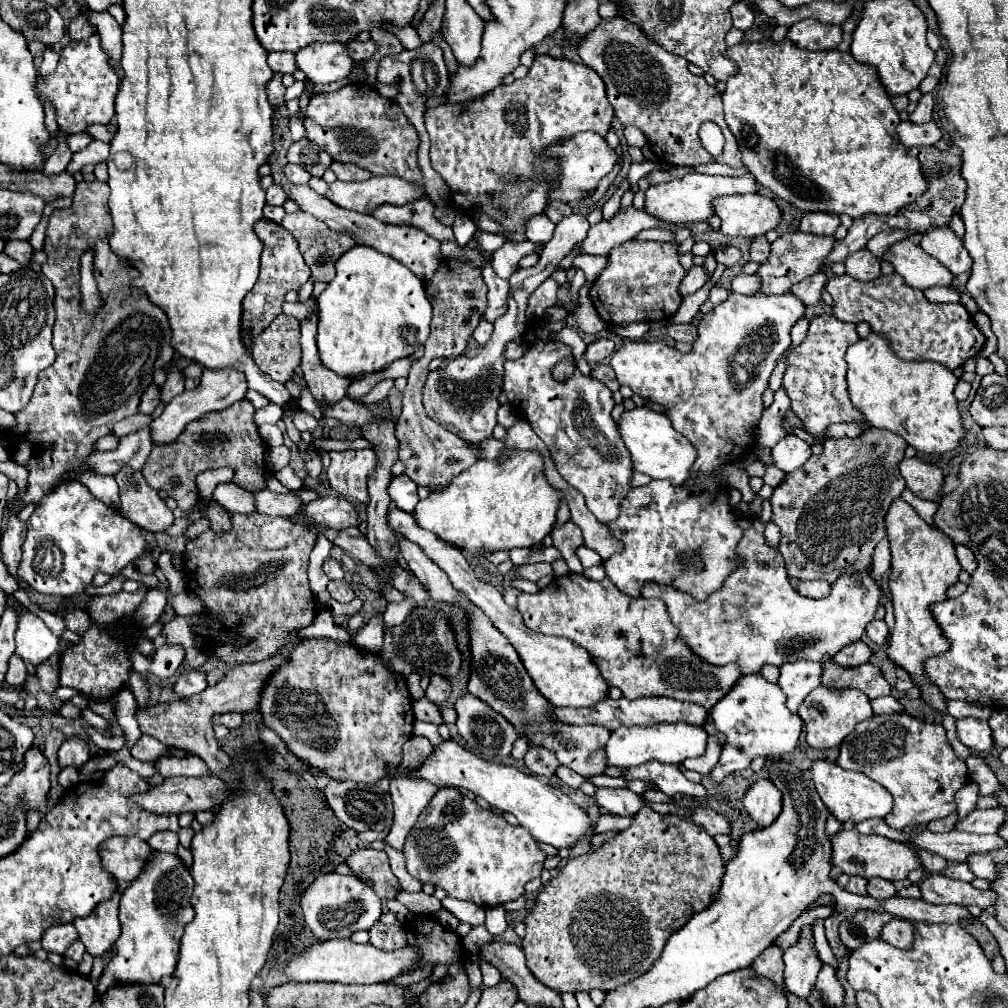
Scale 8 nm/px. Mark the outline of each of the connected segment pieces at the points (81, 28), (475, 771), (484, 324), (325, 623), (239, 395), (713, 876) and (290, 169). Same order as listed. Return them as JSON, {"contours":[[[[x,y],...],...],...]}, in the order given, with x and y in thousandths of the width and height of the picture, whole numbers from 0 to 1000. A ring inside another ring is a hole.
{"contours":[[[[79,14],[77,18],[73,18],[67,26],[67,32],[71,34],[71,40],[83,40],[89,38],[93,34],[91,26],[87,26],[87,20],[83,18],[83,14]]],[[[444,734],[438,740],[431,742],[427,754],[423,756],[423,760],[417,760],[413,770],[431,776],[437,782],[456,780],[470,786],[472,790],[478,790],[486,800],[510,808],[516,819],[526,823],[532,833],[548,837],[552,841],[569,841],[575,833],[581,833],[589,827],[589,815],[585,813],[585,810],[556,782],[542,778],[532,770],[520,768],[508,760],[478,754],[462,742],[454,740],[450,734]]],[[[476,317],[474,325],[472,325],[472,329],[470,329],[470,337],[472,337],[474,341],[478,341],[478,343],[480,343],[480,341],[484,339],[486,331],[488,331],[488,321],[486,321],[484,317]]],[[[317,607],[313,611],[313,617],[310,617],[310,621],[306,621],[306,625],[302,625],[304,631],[323,631],[323,633],[329,633],[329,635],[337,635],[337,637],[345,637],[347,635],[347,629],[333,621],[329,617],[329,609],[327,607]]],[[[222,365],[222,367],[202,367],[200,375],[198,375],[198,381],[192,385],[192,387],[185,387],[181,391],[177,391],[175,395],[171,395],[163,409],[151,417],[149,421],[149,431],[151,431],[151,440],[153,442],[163,442],[163,440],[171,440],[179,431],[181,427],[194,415],[210,409],[210,407],[222,407],[226,403],[230,403],[232,399],[240,397],[242,391],[246,389],[246,383],[244,383],[244,375],[242,371],[238,371],[236,367],[232,365]]],[[[635,802],[635,806],[631,808],[629,815],[625,821],[621,821],[619,825],[615,825],[613,829],[609,829],[607,833],[599,835],[593,843],[583,845],[579,849],[567,851],[562,855],[562,859],[556,861],[554,869],[550,869],[534,887],[530,901],[524,905],[522,909],[522,929],[518,935],[520,946],[522,946],[522,958],[528,962],[528,966],[542,976],[544,980],[552,982],[552,984],[573,984],[573,982],[587,982],[587,980],[595,980],[599,984],[609,982],[611,978],[625,974],[627,970],[639,966],[643,962],[643,948],[651,946],[651,929],[663,929],[661,925],[669,927],[671,923],[675,923],[688,905],[698,903],[698,899],[702,899],[704,889],[712,883],[714,871],[718,867],[718,853],[714,851],[714,843],[712,837],[708,835],[708,831],[696,823],[694,819],[690,819],[688,815],[683,815],[679,812],[671,812],[671,810],[655,810],[653,806],[645,804],[645,802]]],[[[284,163],[282,171],[290,183],[306,183],[306,179],[308,179],[308,173],[302,167],[298,167],[296,163]]]]}

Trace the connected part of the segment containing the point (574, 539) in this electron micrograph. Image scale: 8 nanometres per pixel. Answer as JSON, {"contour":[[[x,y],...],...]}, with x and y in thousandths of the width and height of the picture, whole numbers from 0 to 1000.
{"contour":[[[562,518],[562,520],[550,524],[548,534],[550,534],[550,542],[560,550],[560,556],[562,556],[563,563],[567,567],[571,567],[571,569],[577,569],[579,563],[577,563],[575,556],[571,554],[571,544],[579,540],[575,524],[571,520],[567,520],[567,518]]]}

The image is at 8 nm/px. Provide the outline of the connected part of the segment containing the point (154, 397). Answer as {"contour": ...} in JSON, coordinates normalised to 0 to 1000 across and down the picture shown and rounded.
{"contour":[[[149,381],[147,387],[141,391],[141,399],[139,399],[139,409],[143,411],[151,411],[153,405],[159,401],[159,383],[155,381]]]}

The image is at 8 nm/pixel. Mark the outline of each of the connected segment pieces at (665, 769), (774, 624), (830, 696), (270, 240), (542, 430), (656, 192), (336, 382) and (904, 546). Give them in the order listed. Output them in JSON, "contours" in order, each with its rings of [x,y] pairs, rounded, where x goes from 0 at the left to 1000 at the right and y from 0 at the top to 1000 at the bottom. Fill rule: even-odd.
{"contours":[[[[641,756],[635,760],[635,774],[647,774],[651,780],[661,788],[681,788],[681,790],[702,790],[700,782],[696,778],[688,778],[683,772],[679,772],[677,764],[667,758],[655,758],[655,756]]],[[[732,512],[730,520],[736,524],[736,534],[730,542],[734,562],[718,575],[718,581],[706,587],[700,595],[690,595],[687,589],[663,579],[641,577],[637,581],[639,593],[655,593],[661,597],[665,615],[675,625],[675,635],[679,635],[694,655],[706,661],[720,661],[726,657],[734,663],[736,669],[746,669],[754,667],[760,659],[776,661],[794,653],[817,657],[837,641],[855,633],[859,619],[867,615],[869,601],[873,599],[873,583],[863,569],[849,569],[849,573],[833,573],[829,579],[825,579],[825,587],[819,593],[800,593],[792,589],[792,585],[784,579],[776,550],[772,548],[772,544],[764,542],[758,532],[758,518],[748,512]]],[[[812,681],[802,688],[798,698],[792,702],[792,710],[798,714],[800,720],[800,734],[806,742],[815,744],[815,742],[829,742],[835,738],[835,734],[847,724],[847,720],[855,714],[861,714],[865,710],[863,694],[857,692],[853,685],[821,685],[817,681]]],[[[256,220],[254,232],[258,234],[262,248],[260,248],[260,264],[258,264],[258,276],[252,282],[252,286],[242,296],[242,310],[240,310],[240,335],[248,337],[254,335],[276,312],[280,312],[280,300],[286,288],[296,288],[302,280],[308,276],[308,268],[296,248],[294,236],[286,232],[278,222],[268,220]]],[[[528,325],[520,331],[520,337],[524,337],[524,341],[526,341],[524,349],[518,355],[500,361],[500,391],[516,409],[520,409],[520,413],[526,419],[526,423],[530,425],[530,429],[540,437],[540,440],[544,442],[546,450],[550,454],[552,466],[558,470],[558,474],[562,478],[569,480],[569,484],[573,484],[579,490],[583,506],[597,520],[605,520],[615,512],[615,500],[621,494],[621,490],[627,486],[625,478],[629,472],[627,454],[619,442],[615,429],[613,429],[613,421],[605,413],[607,405],[611,403],[611,399],[607,397],[607,389],[595,377],[577,373],[575,369],[571,369],[562,379],[552,379],[546,373],[546,365],[560,353],[567,353],[565,345],[548,337],[548,331],[544,331],[544,329],[532,331]]],[[[685,171],[675,179],[645,185],[641,188],[641,204],[639,204],[639,208],[643,212],[655,216],[655,218],[669,220],[669,222],[692,220],[692,218],[702,218],[704,214],[708,214],[708,198],[712,194],[742,192],[742,190],[744,192],[752,190],[752,181],[744,171],[738,173],[738,175],[700,175],[700,173]]],[[[315,306],[298,319],[298,343],[300,343],[300,369],[302,377],[306,379],[306,385],[310,393],[317,399],[333,399],[343,393],[343,387],[349,377],[343,373],[335,373],[333,369],[325,367],[315,353],[315,343],[313,343],[313,323],[315,323]]],[[[889,494],[879,510],[879,528],[885,548],[885,563],[883,563],[883,589],[887,595],[887,611],[889,611],[889,623],[881,637],[881,651],[885,657],[889,657],[893,663],[897,663],[905,675],[913,681],[915,692],[933,708],[938,708],[937,690],[931,685],[929,679],[925,679],[917,669],[917,655],[923,651],[929,651],[937,645],[940,645],[940,635],[933,629],[933,621],[929,621],[929,615],[923,609],[925,597],[938,595],[938,583],[944,581],[950,575],[950,569],[954,565],[948,548],[946,538],[935,530],[929,522],[923,522],[917,518],[911,508],[897,498],[895,494]]]]}

